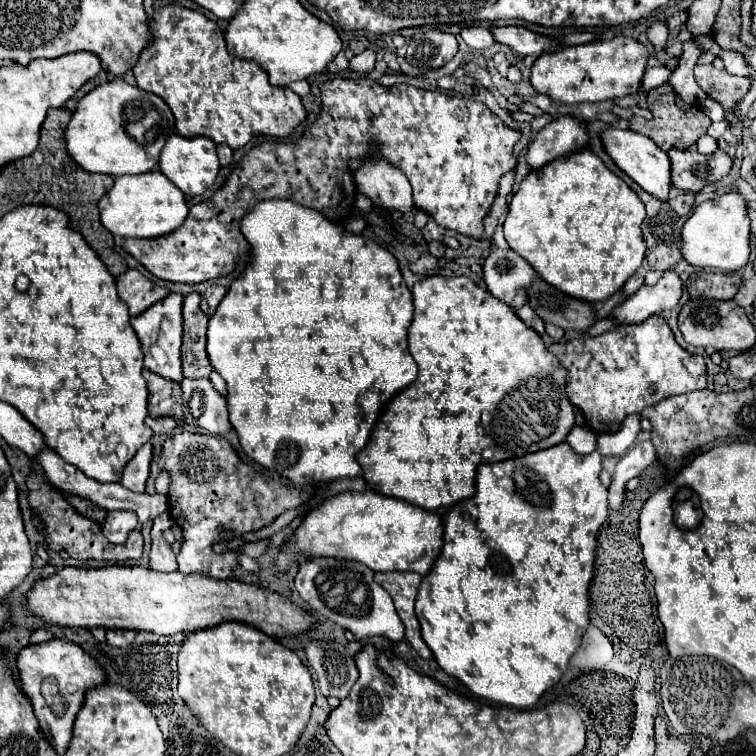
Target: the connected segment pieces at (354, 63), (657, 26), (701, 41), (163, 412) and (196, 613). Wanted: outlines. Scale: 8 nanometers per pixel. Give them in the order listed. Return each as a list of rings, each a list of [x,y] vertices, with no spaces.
[[[364,50],[362,54],[358,54],[358,56],[354,56],[350,60],[350,70],[356,76],[364,78],[364,76],[368,76],[374,70],[374,64],[376,64],[376,52],[374,50]]]
[[[654,22],[652,24],[652,34],[650,34],[650,44],[654,46],[654,54],[658,60],[666,58],[664,46],[666,46],[666,38],[668,38],[668,28],[664,22]]]
[[[708,34],[708,36],[694,36],[692,40],[694,40],[694,42],[696,42],[696,44],[698,44],[704,52],[714,52],[714,54],[720,54],[720,50],[722,50],[722,48],[714,42],[714,38],[712,38],[710,34]]]
[[[150,370],[142,372],[146,384],[148,384],[148,414],[152,418],[162,418],[162,416],[172,416],[172,418],[182,418],[182,392],[180,384],[166,380],[158,374],[152,374]]]
[[[66,566],[32,584],[26,594],[26,608],[46,624],[68,628],[102,626],[106,630],[146,630],[154,634],[194,632],[234,620],[254,626],[272,638],[280,638],[298,634],[316,620],[284,596],[258,586],[248,586],[236,580],[212,580],[204,574],[152,572],[140,566],[106,566],[98,570]]]

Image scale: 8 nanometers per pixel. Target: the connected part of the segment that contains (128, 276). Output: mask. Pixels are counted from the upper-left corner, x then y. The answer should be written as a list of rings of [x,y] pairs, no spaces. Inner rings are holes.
[[[128,270],[116,278],[118,282],[118,296],[124,300],[130,308],[130,316],[138,316],[158,300],[166,298],[170,294],[168,288],[162,288],[142,276],[138,270]]]

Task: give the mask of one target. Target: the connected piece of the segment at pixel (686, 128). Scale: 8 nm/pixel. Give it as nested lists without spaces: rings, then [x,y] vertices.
[[[662,84],[658,88],[652,88],[648,92],[648,108],[654,114],[654,118],[652,120],[644,120],[642,116],[634,116],[630,120],[630,128],[634,132],[652,138],[660,146],[660,150],[664,150],[664,152],[668,152],[672,148],[688,150],[692,144],[696,144],[696,140],[700,136],[706,134],[706,128],[712,124],[710,118],[702,112],[702,108],[692,108],[688,112],[682,112],[680,108],[676,108],[674,100],[676,100],[676,96],[674,96],[674,90],[672,90],[670,84]]]

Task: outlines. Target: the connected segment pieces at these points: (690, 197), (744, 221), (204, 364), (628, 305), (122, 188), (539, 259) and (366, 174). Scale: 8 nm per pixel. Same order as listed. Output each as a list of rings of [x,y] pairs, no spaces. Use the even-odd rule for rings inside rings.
[[[682,194],[682,196],[678,196],[678,198],[668,200],[670,208],[672,208],[678,216],[686,216],[686,214],[690,212],[690,208],[692,208],[692,202],[694,202],[694,194]]]
[[[726,192],[714,200],[706,200],[682,228],[682,256],[692,266],[718,268],[720,272],[738,272],[750,258],[750,218],[746,202],[738,192]]]
[[[200,294],[184,296],[184,338],[182,338],[182,370],[186,378],[208,378],[212,372],[206,354],[208,316],[200,310]]]
[[[666,270],[658,284],[642,286],[636,294],[626,298],[620,306],[612,310],[612,316],[620,324],[638,324],[648,316],[672,310],[678,306],[682,296],[682,280],[676,270]]]
[[[160,170],[136,176],[118,176],[114,186],[100,200],[102,224],[124,238],[158,238],[178,230],[188,216],[188,204],[180,188],[176,188]]]
[[[590,150],[560,156],[530,172],[512,196],[504,236],[548,284],[568,296],[598,302],[618,292],[640,268],[646,244],[640,224],[646,216],[642,200],[612,174]]]
[[[366,160],[362,164],[362,168],[358,172],[354,172],[354,180],[356,180],[358,190],[364,196],[368,196],[376,206],[392,208],[392,210],[398,210],[398,212],[412,212],[412,208],[414,208],[412,186],[410,186],[408,178],[404,176],[404,172],[400,172],[392,164],[388,164],[384,160]]]

